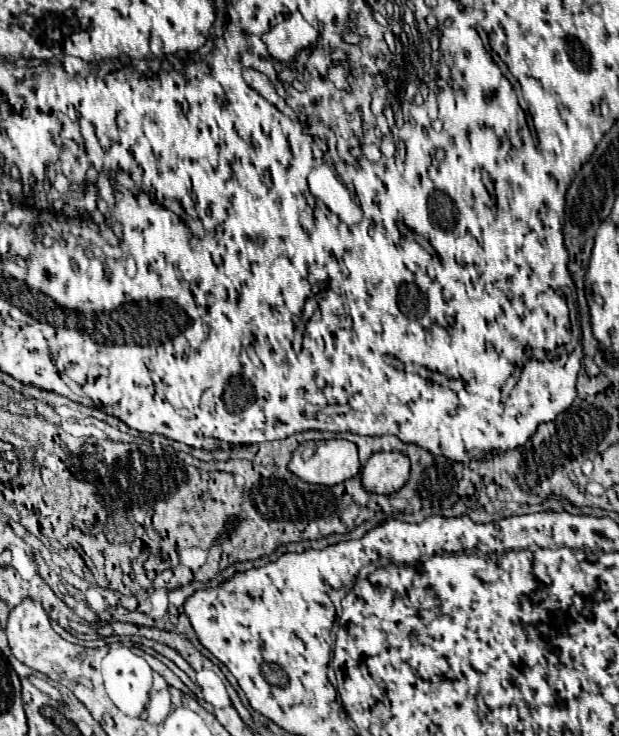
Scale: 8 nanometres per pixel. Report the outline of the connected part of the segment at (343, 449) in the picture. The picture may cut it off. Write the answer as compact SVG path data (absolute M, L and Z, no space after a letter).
M304 441L292 455L290 471L306 483L338 485L360 471L358 449L352 441Z

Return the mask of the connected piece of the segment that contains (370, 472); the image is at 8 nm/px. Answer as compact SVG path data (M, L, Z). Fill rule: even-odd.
M378 451L362 469L362 485L368 491L388 495L404 487L410 473L410 459L402 451Z

